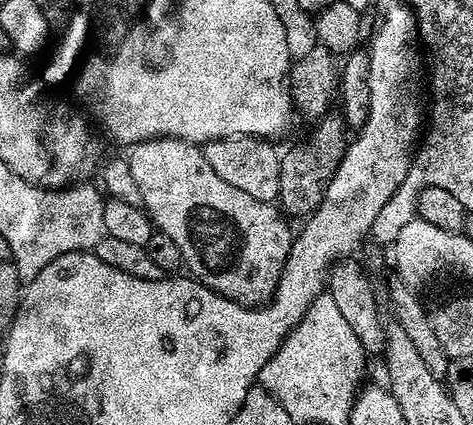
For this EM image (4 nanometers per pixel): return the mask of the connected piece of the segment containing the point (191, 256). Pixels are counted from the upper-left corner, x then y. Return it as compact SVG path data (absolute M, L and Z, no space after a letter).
M149 140L143 144L133 145L129 152L128 159L132 170L132 178L136 178L136 186L140 186L141 205L150 215L150 220L153 222L155 229L168 234L168 238L172 238L172 242L176 242L176 246L180 249L182 255L183 265L188 269L188 272L190 268L189 275L200 281L205 288L220 293L224 298L235 300L237 304L245 304L247 308L257 308L270 301L274 297L274 292L278 289L278 279L281 272L286 268L286 259L290 253L292 228L290 232L289 226L286 225L288 223L287 217L274 204L259 202L256 198L244 194L244 190L236 190L236 186L224 182L224 178L220 178L220 174L216 174L216 170L212 170L212 166L208 166L208 158L204 158L201 147L197 144L190 144L186 140Z

